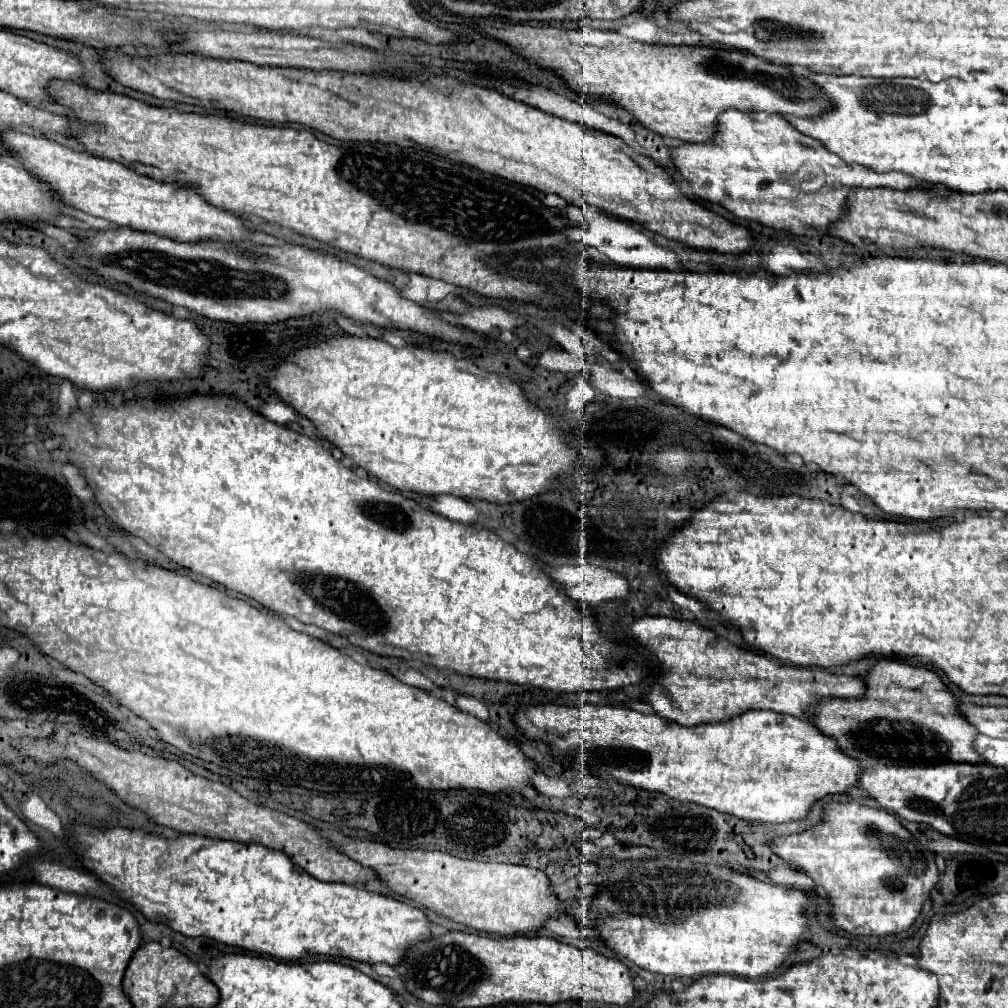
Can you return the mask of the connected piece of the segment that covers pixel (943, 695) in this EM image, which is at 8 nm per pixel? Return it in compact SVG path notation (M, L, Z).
M880 659L876 661L864 675L866 691L862 697L838 699L838 697L824 697L818 705L814 705L812 715L808 721L820 729L822 735L836 741L838 749L842 749L848 757L854 757L864 769L870 763L888 761L890 765L936 765L936 761L976 761L986 763L972 753L972 737L976 737L976 729L960 717L960 701L948 691L942 683L940 675L934 669L914 667L900 661Z

